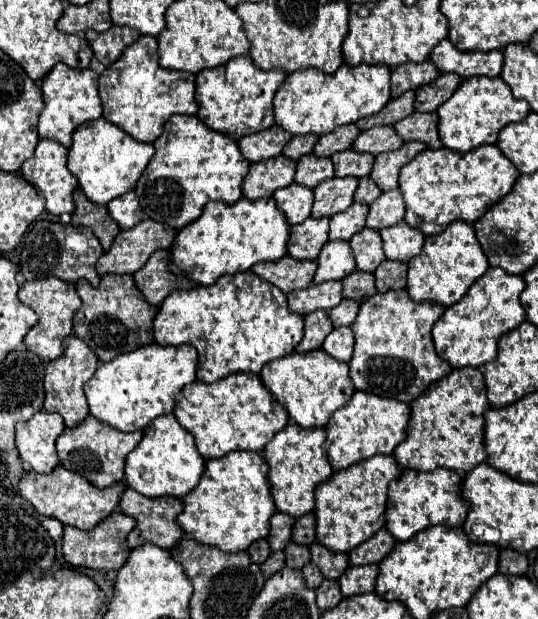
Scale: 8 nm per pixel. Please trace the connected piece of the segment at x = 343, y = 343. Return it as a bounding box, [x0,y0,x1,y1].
[323,327,355,361]

